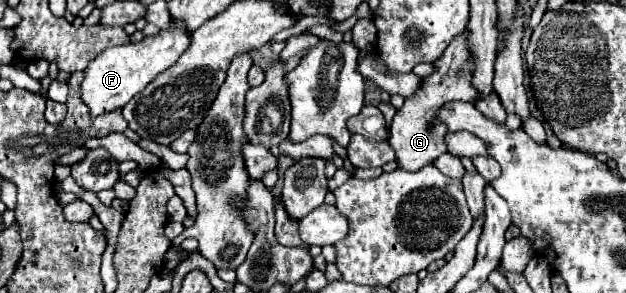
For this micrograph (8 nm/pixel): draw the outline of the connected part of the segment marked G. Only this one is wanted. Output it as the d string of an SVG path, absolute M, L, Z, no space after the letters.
M465 34L455 38L447 52L443 52L443 56L435 62L437 72L433 76L423 78L421 88L405 98L405 104L397 110L397 114L393 116L391 122L391 138L389 144L397 154L397 164L399 168L405 170L419 170L427 164L431 164L437 156L447 152L447 146L443 142L447 126L439 124L433 116L435 112L445 104L445 102L453 102L453 100L463 100L469 102L477 96L477 90L471 86L471 76L473 76L473 62L471 56L467 52L467 44L465 44Z

